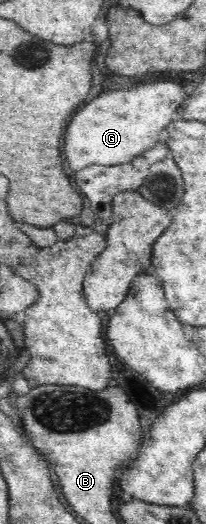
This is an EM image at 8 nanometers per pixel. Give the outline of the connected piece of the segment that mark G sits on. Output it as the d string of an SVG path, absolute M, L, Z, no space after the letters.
M160 81L128 91L108 91L92 99L70 121L64 135L64 157L70 169L90 165L120 165L152 149L163 137L161 131L172 123L172 115L186 99L182 85Z

